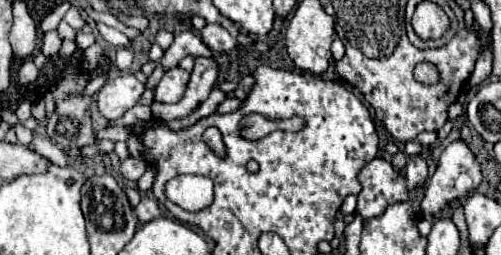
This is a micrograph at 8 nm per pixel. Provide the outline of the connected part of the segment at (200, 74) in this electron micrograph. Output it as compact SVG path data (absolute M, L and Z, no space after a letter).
M197 57L183 99L173 103L173 105L153 103L151 105L153 117L155 119L181 119L181 117L187 117L189 113L193 113L195 107L199 107L199 103L203 103L209 97L217 77L219 77L219 69L217 69L215 59L213 57Z

